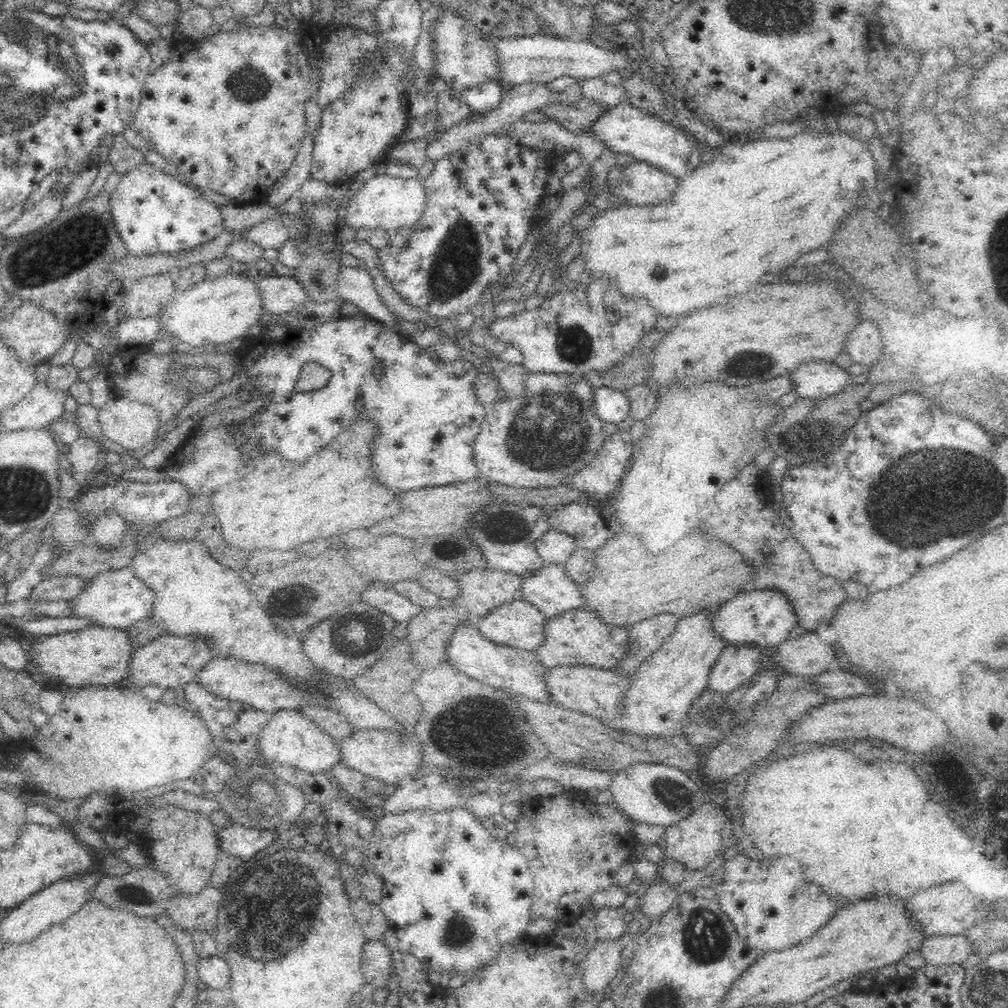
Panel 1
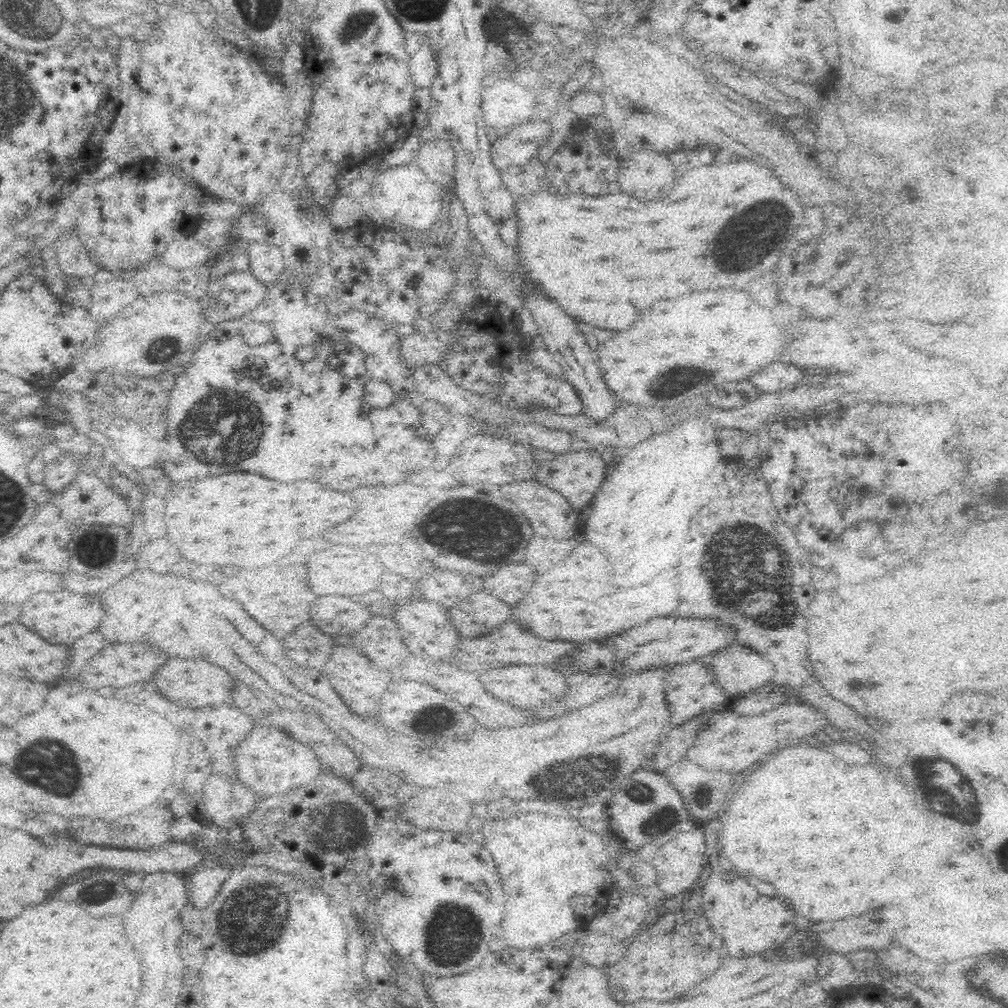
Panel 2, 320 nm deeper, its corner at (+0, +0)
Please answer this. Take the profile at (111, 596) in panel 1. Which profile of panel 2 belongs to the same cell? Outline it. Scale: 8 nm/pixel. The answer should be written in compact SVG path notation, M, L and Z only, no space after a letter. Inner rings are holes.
M72 585L61 586L58 591L34 593L26 602L21 603L21 614L19 624L33 629L51 643L68 647L87 634L94 633L107 617L106 608L97 594L78 593Z

